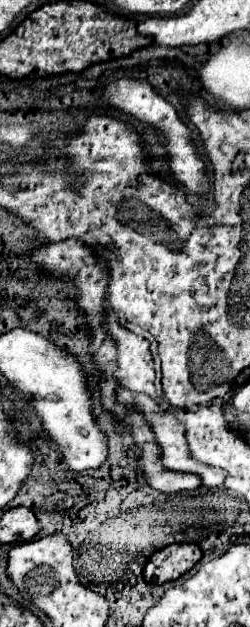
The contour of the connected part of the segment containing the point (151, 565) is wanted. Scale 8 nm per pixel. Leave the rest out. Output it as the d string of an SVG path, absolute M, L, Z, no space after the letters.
M170 544L148 558L142 574L148 584L164 584L180 578L200 558L202 552L196 544Z

